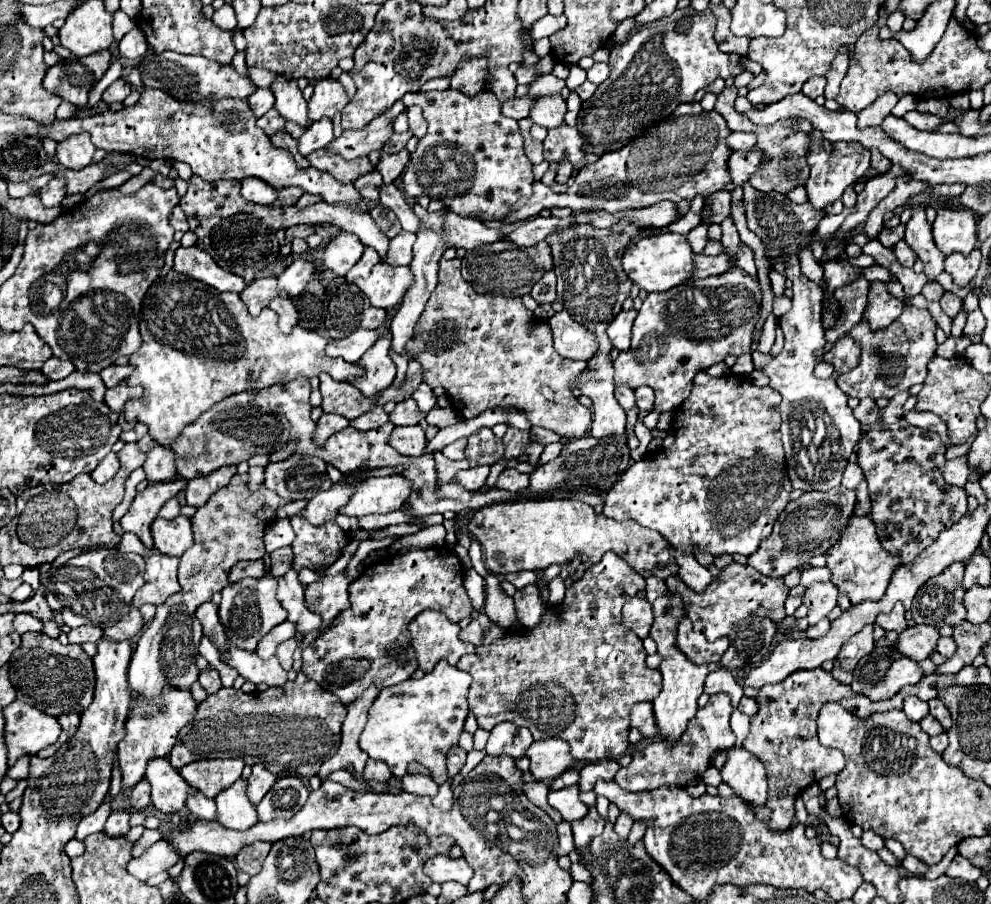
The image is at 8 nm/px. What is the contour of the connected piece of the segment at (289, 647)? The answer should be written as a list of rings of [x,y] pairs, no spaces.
[[[289,638],[275,652],[277,658],[279,658],[279,662],[281,662],[281,666],[285,670],[291,670],[291,666],[293,666],[293,652],[295,652],[295,648],[297,648],[297,640],[295,638]]]

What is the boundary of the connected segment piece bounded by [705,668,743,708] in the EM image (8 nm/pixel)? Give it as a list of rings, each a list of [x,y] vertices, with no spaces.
[[[719,668],[717,672],[711,672],[711,674],[707,676],[705,692],[707,692],[707,694],[715,694],[715,692],[727,692],[727,694],[731,694],[731,696],[733,696],[731,702],[733,702],[735,708],[737,708],[737,704],[739,704],[739,700],[741,700],[741,696],[743,696],[743,688],[735,682],[735,678],[733,678],[733,676],[729,674],[729,670],[725,670],[725,668]]]

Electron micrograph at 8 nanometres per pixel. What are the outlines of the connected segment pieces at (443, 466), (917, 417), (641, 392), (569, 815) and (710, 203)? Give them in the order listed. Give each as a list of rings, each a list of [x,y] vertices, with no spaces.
[[[435,452],[433,458],[435,458],[435,462],[437,462],[437,474],[439,474],[439,482],[441,482],[441,484],[449,482],[459,470],[469,468],[469,462],[467,462],[467,460],[463,460],[463,462],[453,462],[453,460],[445,458],[441,452]]]
[[[911,410],[911,412],[905,412],[903,416],[909,424],[913,426],[919,426],[919,428],[927,428],[927,430],[935,430],[943,440],[945,440],[945,446],[949,446],[949,438],[947,438],[947,428],[945,428],[945,422],[931,414],[931,412],[917,412],[917,410]]]
[[[649,386],[635,388],[635,400],[637,400],[639,410],[645,410],[645,412],[653,410],[653,390]]]
[[[569,786],[569,788],[561,788],[561,790],[551,790],[549,792],[549,804],[567,822],[583,818],[587,814],[587,806],[579,800],[579,788],[577,786]]]
[[[719,190],[711,194],[701,210],[701,224],[721,224],[729,216],[729,206],[731,206],[731,192],[729,190]]]

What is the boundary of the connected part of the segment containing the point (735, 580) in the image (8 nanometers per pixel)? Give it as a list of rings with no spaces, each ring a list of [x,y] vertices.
[[[733,562],[727,568],[719,572],[717,578],[705,588],[703,593],[690,590],[684,584],[681,585],[679,576],[669,576],[665,580],[667,586],[673,586],[672,591],[681,594],[687,610],[687,617],[691,620],[693,628],[703,632],[709,640],[717,640],[721,636],[727,636],[731,628],[747,616],[769,616],[773,622],[783,622],[785,620],[785,600],[789,596],[789,586],[783,584],[783,578],[769,578],[769,576],[759,576],[757,570],[749,568],[747,564]]]

